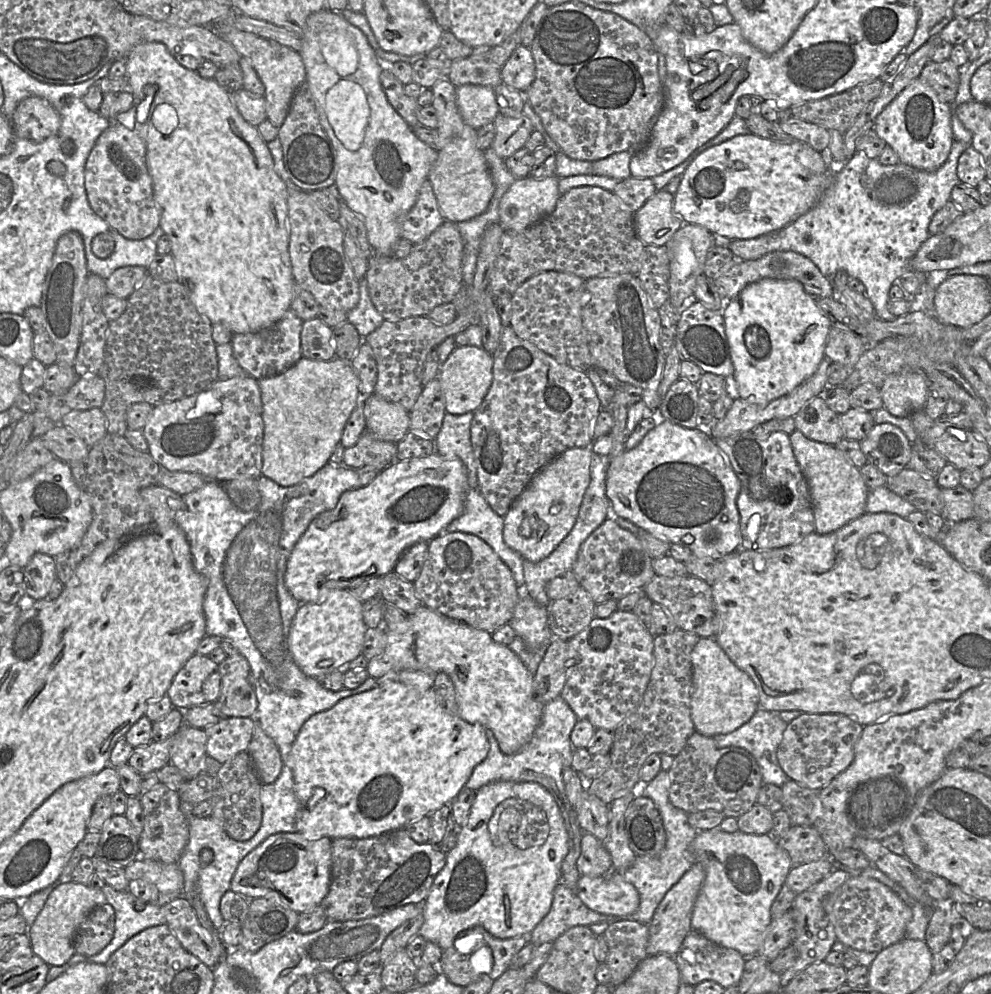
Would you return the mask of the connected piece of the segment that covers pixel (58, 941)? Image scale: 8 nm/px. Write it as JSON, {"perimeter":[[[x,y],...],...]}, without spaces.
{"perimeter":[[[72,881],[59,884],[48,896],[44,907],[27,930],[32,950],[49,966],[61,966],[75,952],[74,934],[84,918],[97,906],[106,902],[101,889]]]}

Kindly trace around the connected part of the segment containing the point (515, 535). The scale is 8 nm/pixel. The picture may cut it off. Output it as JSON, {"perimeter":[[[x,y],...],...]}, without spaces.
{"perimeter":[[[591,447],[568,449],[540,469],[503,517],[503,539],[523,560],[539,562],[550,555],[573,528],[590,482]]]}

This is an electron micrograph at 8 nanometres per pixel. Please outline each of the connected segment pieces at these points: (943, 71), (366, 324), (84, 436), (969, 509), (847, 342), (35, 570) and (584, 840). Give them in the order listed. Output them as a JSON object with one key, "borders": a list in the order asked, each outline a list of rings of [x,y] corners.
{"borders":[[[[952,61],[929,62],[919,78],[936,92],[941,101],[945,103],[955,101],[960,77],[958,67]]],[[[359,280],[359,301],[355,308],[346,312],[347,321],[354,325],[362,338],[375,331],[384,321],[369,295],[367,280]]],[[[91,408],[89,410],[72,410],[63,417],[61,424],[56,425],[62,425],[63,427],[68,428],[77,436],[79,436],[89,447],[94,446],[108,433],[107,420],[101,408]]],[[[958,485],[954,488],[941,488],[943,500],[942,514],[946,520],[959,522],[974,517],[972,491]]],[[[831,327],[825,348],[825,357],[846,367],[853,368],[867,345],[850,330]]],[[[35,553],[23,569],[24,590],[33,600],[45,599],[57,579],[55,557]]],[[[589,833],[581,838],[581,853],[577,859],[577,867],[581,875],[600,877],[612,871],[612,861],[604,842]]]]}

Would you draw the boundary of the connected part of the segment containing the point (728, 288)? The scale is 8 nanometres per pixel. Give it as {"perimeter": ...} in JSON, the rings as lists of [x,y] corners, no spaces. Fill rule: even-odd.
{"perimeter":[[[773,251],[753,260],[739,260],[725,274],[713,280],[717,292],[724,299],[732,300],[748,284],[764,278],[801,282],[807,293],[813,297],[834,297],[833,286],[819,268],[806,256],[794,251]]]}

